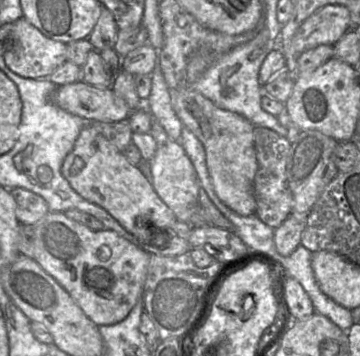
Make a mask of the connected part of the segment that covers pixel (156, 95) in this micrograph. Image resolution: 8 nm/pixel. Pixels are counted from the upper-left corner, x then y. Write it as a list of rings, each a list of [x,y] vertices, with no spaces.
[[[158,59],[157,65],[151,73],[151,77],[151,93],[144,102],[145,107],[151,114],[153,120],[163,127],[167,135],[172,140],[179,142],[183,123],[173,109],[170,91],[158,65]]]

